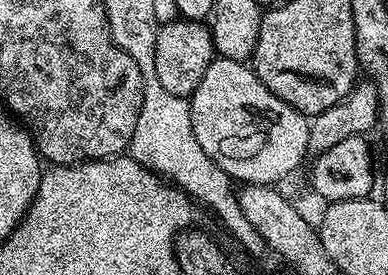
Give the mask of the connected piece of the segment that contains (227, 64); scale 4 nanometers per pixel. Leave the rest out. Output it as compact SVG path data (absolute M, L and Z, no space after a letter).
M213 56L210 67L206 67L206 75L202 75L202 83L198 83L192 93L190 104L194 135L198 135L202 151L206 151L206 155L210 155L210 159L214 159L214 163L222 167L233 182L275 186L283 177L290 176L303 163L304 157L309 156L309 118L290 107L290 103L278 99L278 95L274 95L274 91L270 91L270 87L258 79L255 69L243 61Z

